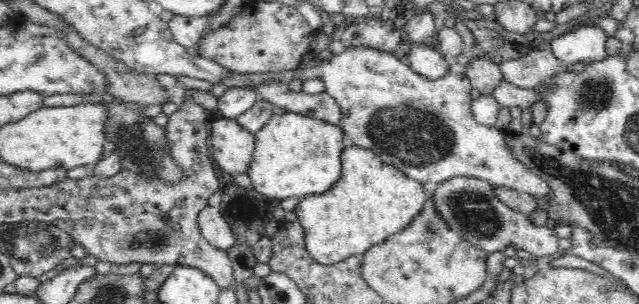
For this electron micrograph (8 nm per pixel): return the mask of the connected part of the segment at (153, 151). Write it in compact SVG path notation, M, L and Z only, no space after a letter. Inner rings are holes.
M88 99L86 105L104 106L109 111L108 122L105 125L106 142L110 142L116 146L117 150L122 154L120 159L122 171L132 171L135 175L144 175L145 181L158 179L165 185L178 185L184 181L184 170L180 168L177 160L172 158L172 148L170 148L170 140L168 140L168 132L166 126L156 125L154 118L145 115L146 106L136 104L134 102L121 103L94 103L94 99Z

